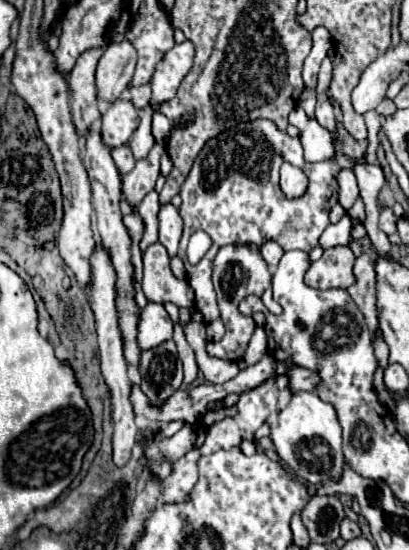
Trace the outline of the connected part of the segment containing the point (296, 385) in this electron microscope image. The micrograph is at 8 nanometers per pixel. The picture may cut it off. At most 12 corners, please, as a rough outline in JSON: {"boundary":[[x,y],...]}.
{"boundary":[[295,367],[287,371],[289,389],[317,391],[321,377],[315,371]]}

